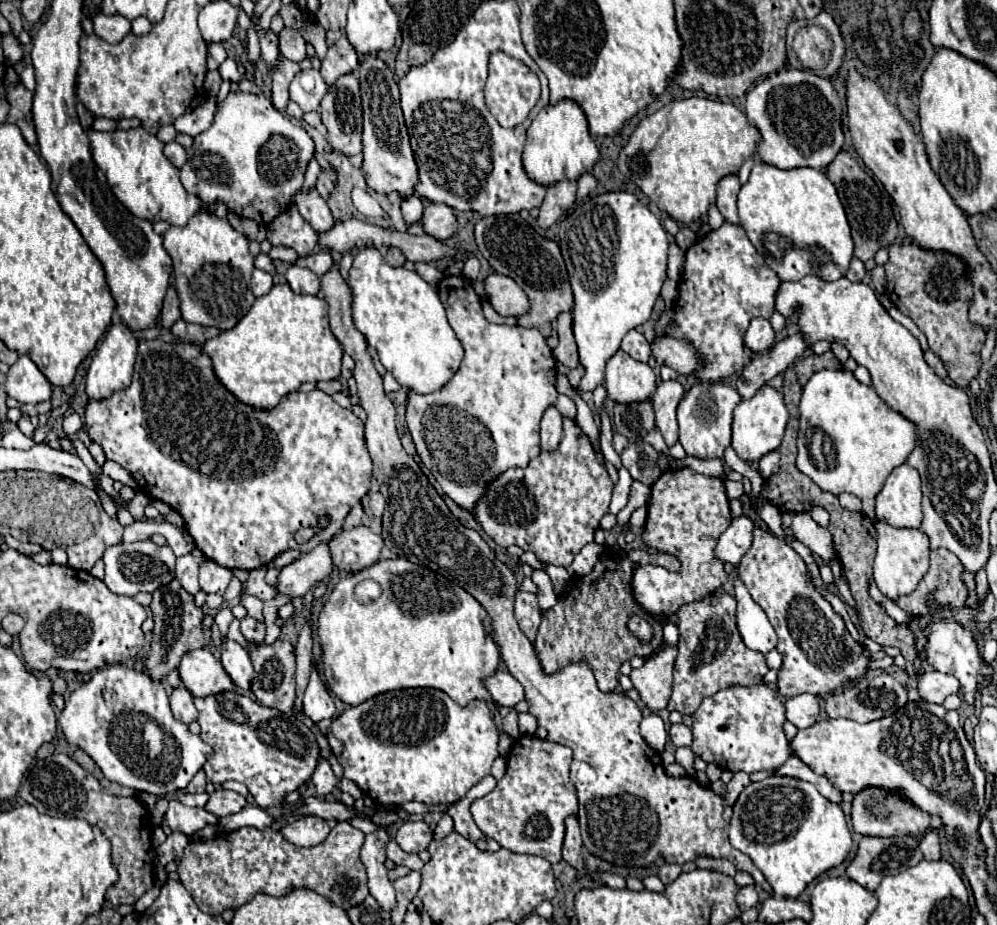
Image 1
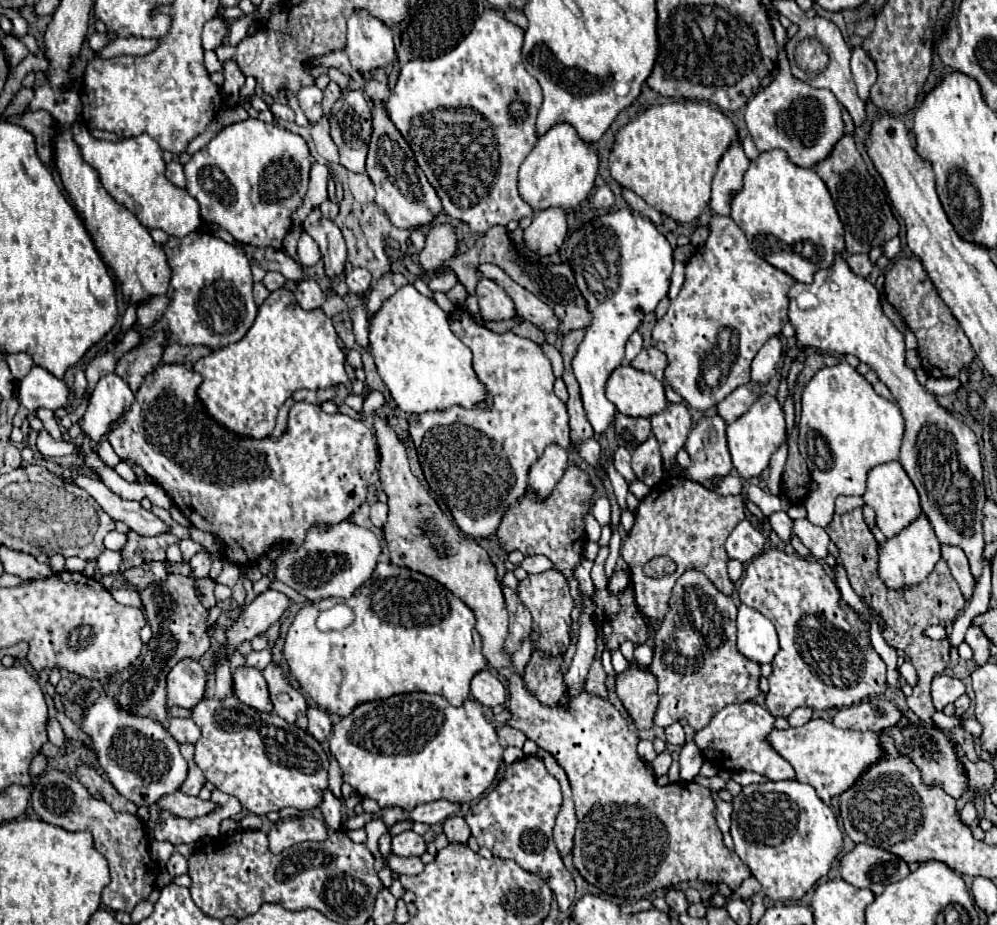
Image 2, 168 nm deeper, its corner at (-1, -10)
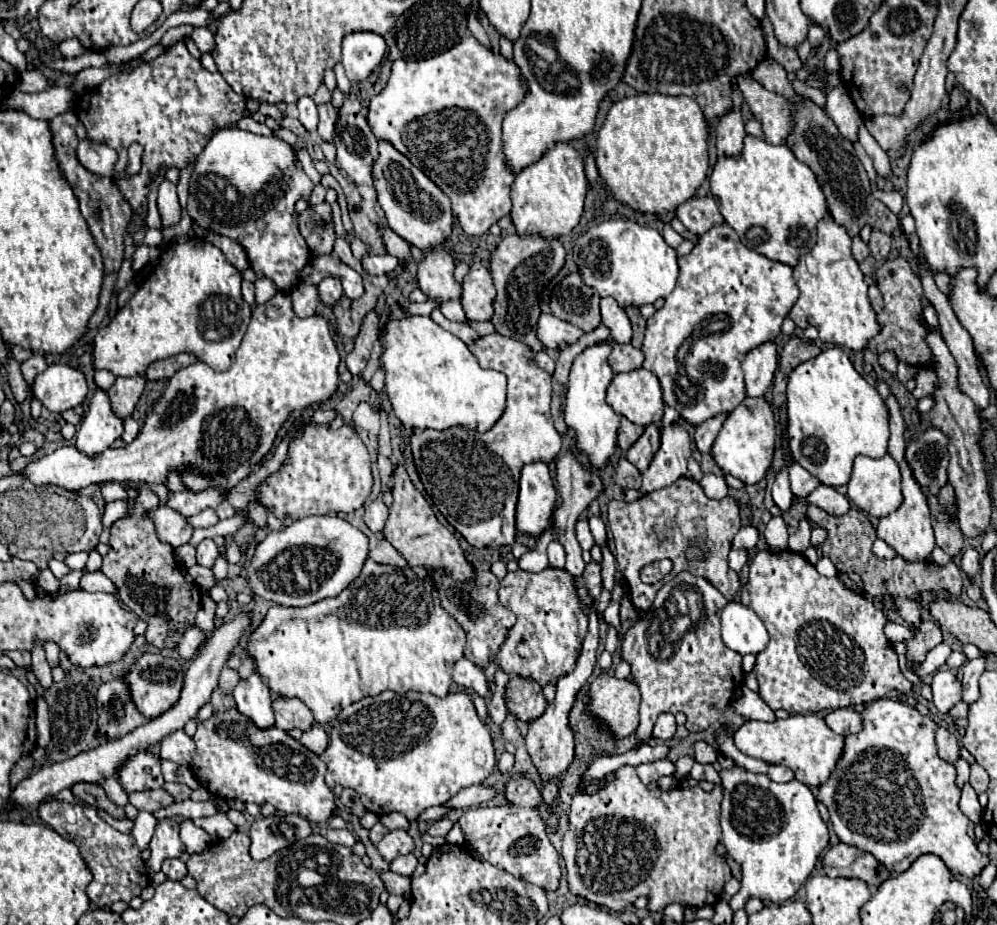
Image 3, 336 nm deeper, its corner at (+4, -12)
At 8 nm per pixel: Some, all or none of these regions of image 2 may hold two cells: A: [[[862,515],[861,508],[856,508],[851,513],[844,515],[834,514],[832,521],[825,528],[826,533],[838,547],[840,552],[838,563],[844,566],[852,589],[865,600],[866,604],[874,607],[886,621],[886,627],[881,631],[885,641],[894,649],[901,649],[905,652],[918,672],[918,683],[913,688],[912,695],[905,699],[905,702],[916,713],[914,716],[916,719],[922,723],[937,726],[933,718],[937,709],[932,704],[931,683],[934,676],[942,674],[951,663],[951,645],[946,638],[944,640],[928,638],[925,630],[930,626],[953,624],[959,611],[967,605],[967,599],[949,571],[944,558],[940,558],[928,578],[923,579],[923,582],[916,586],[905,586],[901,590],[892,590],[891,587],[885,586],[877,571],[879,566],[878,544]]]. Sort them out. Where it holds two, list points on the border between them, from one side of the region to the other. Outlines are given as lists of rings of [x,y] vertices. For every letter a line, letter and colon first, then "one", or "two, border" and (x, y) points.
A: one

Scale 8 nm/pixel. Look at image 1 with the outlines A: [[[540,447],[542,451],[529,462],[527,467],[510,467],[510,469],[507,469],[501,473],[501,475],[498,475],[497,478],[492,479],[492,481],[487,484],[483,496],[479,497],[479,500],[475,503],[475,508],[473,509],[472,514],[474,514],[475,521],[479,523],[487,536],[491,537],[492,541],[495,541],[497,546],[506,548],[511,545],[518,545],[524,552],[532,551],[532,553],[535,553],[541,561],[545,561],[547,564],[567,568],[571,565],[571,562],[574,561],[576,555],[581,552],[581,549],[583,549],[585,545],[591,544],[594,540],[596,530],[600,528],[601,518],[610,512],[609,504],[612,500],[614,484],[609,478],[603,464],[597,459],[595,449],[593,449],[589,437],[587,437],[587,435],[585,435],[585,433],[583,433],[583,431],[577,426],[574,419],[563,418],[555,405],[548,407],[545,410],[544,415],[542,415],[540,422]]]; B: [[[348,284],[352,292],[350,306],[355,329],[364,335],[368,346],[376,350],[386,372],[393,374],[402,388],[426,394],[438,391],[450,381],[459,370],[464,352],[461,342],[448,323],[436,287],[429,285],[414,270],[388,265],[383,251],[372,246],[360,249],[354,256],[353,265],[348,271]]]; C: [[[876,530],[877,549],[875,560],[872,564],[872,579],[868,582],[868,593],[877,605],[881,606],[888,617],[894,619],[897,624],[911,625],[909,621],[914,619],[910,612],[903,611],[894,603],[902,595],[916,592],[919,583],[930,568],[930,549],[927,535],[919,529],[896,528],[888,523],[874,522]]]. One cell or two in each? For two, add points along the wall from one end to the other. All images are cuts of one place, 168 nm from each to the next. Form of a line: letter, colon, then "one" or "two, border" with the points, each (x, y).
A: two, border (563, 418), (561, 421), (562, 433), (558, 444), (554, 448), (542, 450)
B: one
C: two, border (873, 578), (876, 586), (893, 600)

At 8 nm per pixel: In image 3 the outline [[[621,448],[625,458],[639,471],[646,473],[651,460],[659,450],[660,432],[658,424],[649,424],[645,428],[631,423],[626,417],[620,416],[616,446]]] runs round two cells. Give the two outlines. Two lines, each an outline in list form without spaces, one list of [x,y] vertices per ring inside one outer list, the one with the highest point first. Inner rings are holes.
[[[620,416],[620,426],[619,430],[617,431],[617,443],[619,448],[623,453],[626,453],[630,447],[632,447],[641,434],[643,434],[644,428],[640,425],[635,425],[635,423],[631,423],[629,419],[626,417]]]
[[[649,424],[645,426],[639,440],[626,452],[625,458],[627,458],[629,463],[632,463],[639,473],[646,473],[651,460],[653,460],[655,453],[659,450],[659,446],[659,425]]]

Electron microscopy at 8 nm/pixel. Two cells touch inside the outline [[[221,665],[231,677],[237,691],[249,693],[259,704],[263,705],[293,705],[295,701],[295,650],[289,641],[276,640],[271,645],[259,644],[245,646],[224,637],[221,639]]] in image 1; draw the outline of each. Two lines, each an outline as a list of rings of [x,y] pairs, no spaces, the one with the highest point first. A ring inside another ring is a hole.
[[[229,637],[221,639],[219,651],[221,652],[221,665],[235,683],[237,691],[249,693],[254,677],[254,668],[249,652],[244,649],[244,646]]]
[[[278,639],[271,645],[245,643],[244,649],[249,652],[254,668],[249,695],[252,695],[259,704],[263,705],[293,705],[293,701],[296,699],[294,646],[289,641]]]

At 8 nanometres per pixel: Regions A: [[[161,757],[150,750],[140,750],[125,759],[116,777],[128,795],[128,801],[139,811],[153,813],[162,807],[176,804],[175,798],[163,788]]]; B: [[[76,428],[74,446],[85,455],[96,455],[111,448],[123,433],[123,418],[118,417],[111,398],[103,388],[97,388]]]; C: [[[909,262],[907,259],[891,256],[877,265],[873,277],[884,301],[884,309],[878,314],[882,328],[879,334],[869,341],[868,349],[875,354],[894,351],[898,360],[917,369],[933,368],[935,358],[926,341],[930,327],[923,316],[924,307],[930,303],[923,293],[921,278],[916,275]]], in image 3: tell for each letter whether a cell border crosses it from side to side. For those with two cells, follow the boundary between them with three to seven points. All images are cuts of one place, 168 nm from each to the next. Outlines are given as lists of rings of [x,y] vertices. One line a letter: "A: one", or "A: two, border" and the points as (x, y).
A: two, border (162, 788), (136, 791), (128, 796)
B: one
C: one

